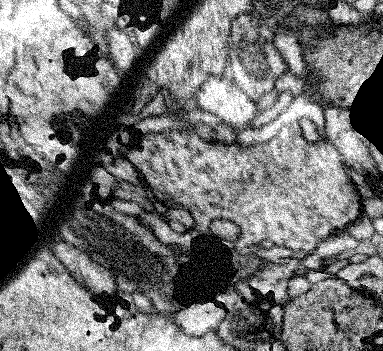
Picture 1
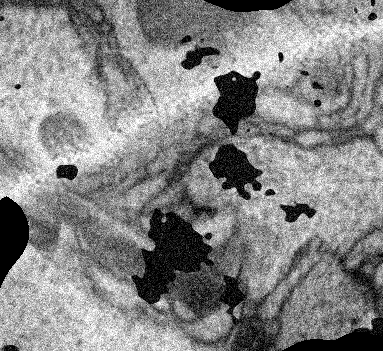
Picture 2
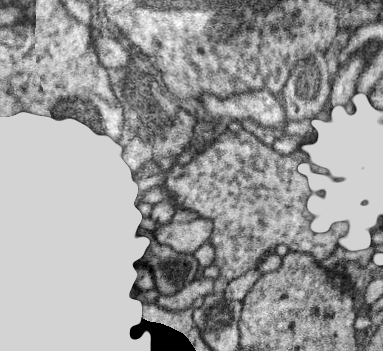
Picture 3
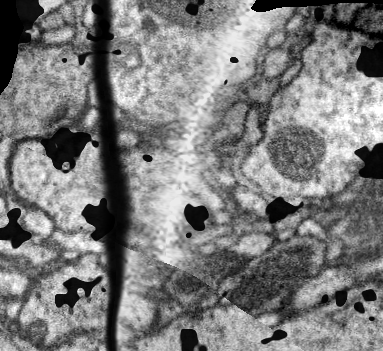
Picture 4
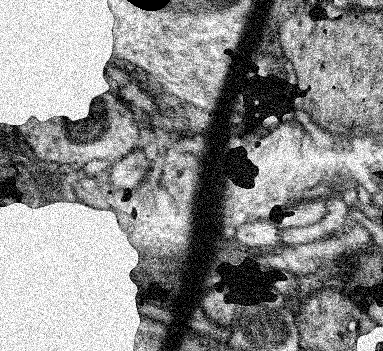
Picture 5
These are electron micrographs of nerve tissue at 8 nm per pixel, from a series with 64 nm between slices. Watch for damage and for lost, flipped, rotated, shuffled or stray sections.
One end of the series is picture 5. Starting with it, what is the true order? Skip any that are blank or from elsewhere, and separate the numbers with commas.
5, 4, 1, 2, 3

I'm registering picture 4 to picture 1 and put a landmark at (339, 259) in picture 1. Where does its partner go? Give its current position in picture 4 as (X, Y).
(35, 249)

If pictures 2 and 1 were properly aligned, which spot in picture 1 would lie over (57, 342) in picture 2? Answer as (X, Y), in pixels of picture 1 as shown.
(53, 341)

